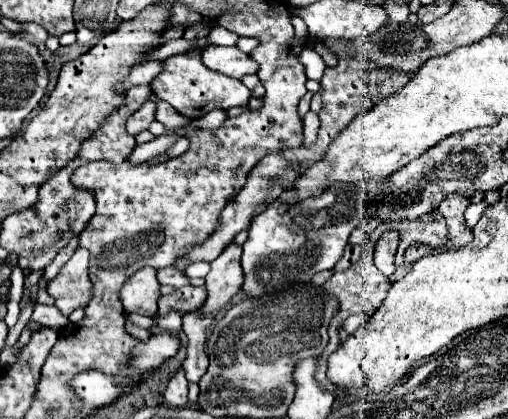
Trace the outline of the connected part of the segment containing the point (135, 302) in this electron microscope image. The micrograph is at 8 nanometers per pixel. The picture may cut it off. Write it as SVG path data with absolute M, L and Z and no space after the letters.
M144 267L136 271L120 289L120 301L128 313L140 313L152 317L158 311L160 283L156 269Z

